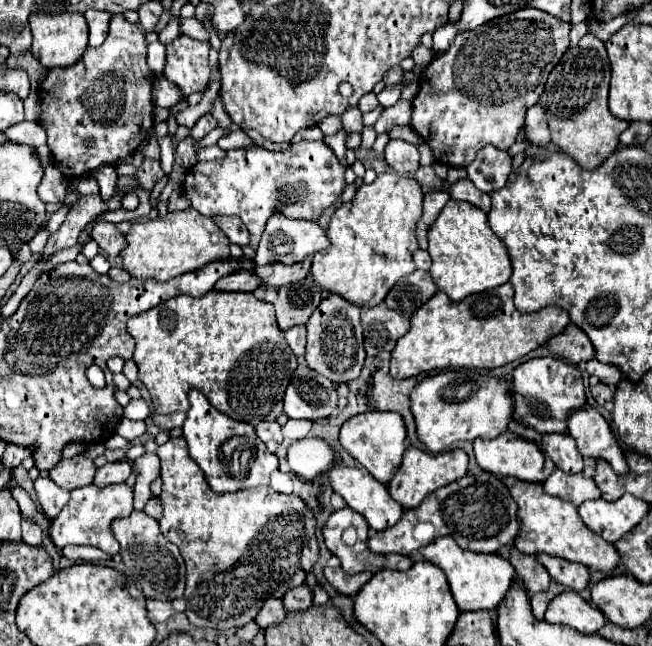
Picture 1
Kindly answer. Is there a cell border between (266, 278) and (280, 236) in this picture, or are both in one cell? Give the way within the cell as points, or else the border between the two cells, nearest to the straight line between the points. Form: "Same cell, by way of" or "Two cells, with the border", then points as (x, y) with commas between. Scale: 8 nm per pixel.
Two cells, with the border (256, 266), (272, 266), (272, 264), (275, 263), (280, 263), (284, 266), (293, 266), (295, 263), (303, 261), (303, 259), (312, 258)

